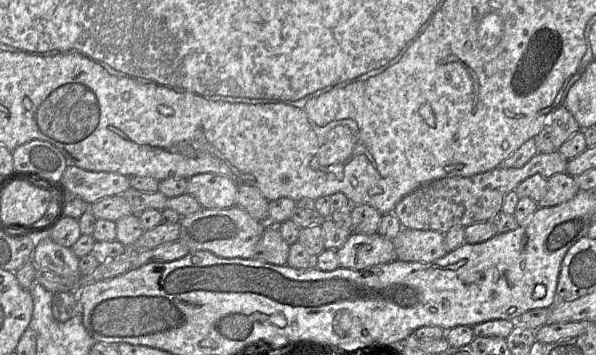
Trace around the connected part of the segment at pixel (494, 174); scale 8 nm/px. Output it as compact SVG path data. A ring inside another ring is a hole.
M558 151L548 154L537 153L521 168L502 168L498 166L473 176L452 176L429 181L401 198L392 213L400 221L402 229L432 230L444 235L453 226L466 227L474 223L490 221L495 214L501 211L505 196L513 191L518 184L535 174L540 174L549 179L553 175L564 173L567 162L568 160Z

